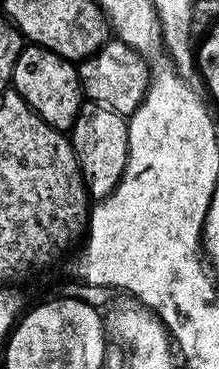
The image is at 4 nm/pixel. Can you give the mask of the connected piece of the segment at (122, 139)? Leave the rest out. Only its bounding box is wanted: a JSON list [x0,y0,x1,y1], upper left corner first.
[70,103,127,198]

